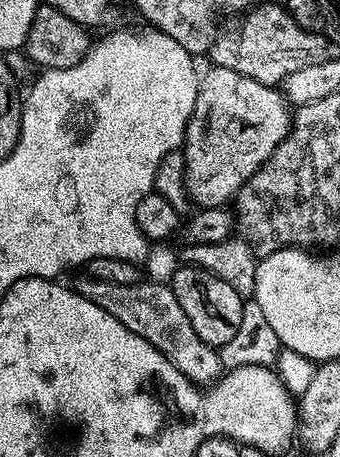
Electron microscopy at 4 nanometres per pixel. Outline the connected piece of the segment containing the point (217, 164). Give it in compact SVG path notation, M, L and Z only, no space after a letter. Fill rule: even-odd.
M215 66L200 76L198 98L184 131L184 186L189 201L203 208L227 205L242 185L284 141L290 108L275 87Z

